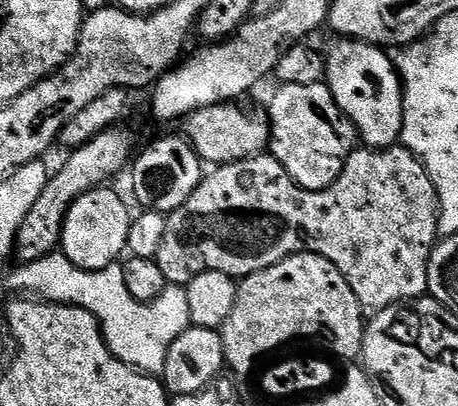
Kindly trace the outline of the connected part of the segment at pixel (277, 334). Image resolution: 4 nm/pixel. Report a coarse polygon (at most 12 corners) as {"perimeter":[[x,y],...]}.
{"perimeter":[[309,253],[247,275],[220,328],[226,367],[325,337],[357,360],[364,308]]}

